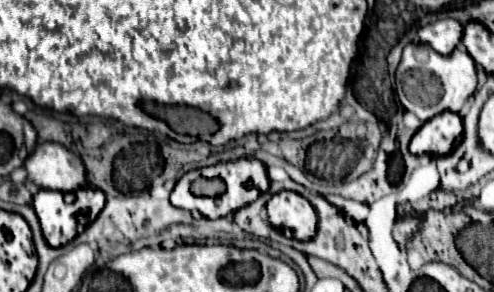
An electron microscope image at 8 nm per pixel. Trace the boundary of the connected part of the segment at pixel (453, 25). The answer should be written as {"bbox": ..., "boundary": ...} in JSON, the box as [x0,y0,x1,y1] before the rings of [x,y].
{"bbox":[418,19,462,55],"boundary":[[[440,19],[418,31],[420,43],[430,45],[440,55],[452,55],[452,51],[462,43],[462,25],[456,19]]]}

